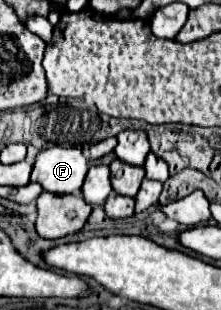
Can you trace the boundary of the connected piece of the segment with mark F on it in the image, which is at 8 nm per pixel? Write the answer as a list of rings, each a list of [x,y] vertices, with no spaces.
[[[53,146],[41,150],[35,158],[31,182],[39,182],[51,194],[77,194],[81,192],[87,170],[89,162],[79,148]]]

